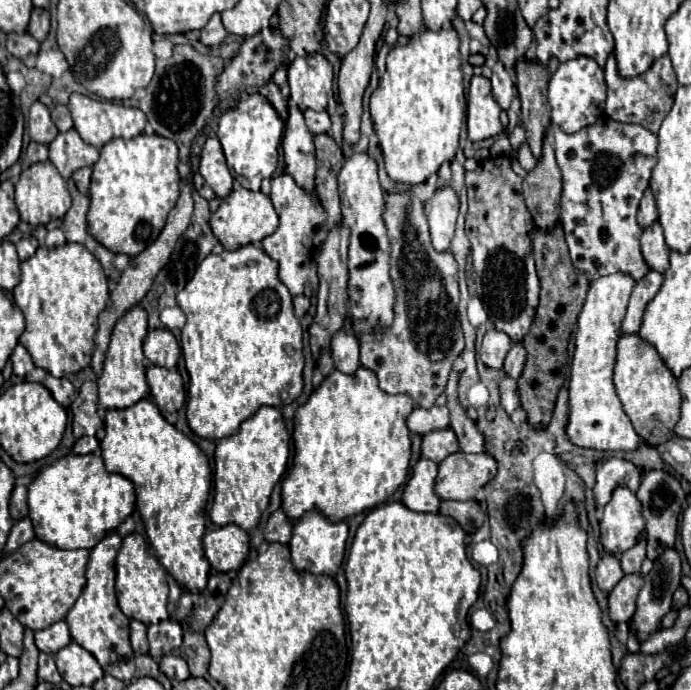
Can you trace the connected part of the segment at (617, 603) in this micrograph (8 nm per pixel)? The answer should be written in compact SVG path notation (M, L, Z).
M624 575L624 579L608 595L608 615L612 621L630 621L636 611L636 599L644 579L634 575Z

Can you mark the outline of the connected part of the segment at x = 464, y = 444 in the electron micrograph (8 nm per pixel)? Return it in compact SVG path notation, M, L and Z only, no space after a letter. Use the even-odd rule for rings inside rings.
M452 371L448 385L446 385L446 399L448 399L448 409L450 409L450 427L458 437L458 445L462 453L482 453L484 451L484 437L476 429L476 423L466 415L466 411L458 403L458 373Z

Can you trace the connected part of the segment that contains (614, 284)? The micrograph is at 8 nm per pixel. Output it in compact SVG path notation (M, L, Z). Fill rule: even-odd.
M616 273L592 281L584 307L578 315L574 333L576 349L570 365L570 415L566 425L568 439L584 449L594 451L636 451L640 437L636 435L630 419L626 417L616 389L612 383L612 369L616 361L616 341L620 337L620 323L626 315L628 297L636 281L630 275ZM618 323L618 327L614 325Z

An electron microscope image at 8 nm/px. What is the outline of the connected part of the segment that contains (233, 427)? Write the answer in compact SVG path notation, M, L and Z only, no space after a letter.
M250 243L236 251L208 255L188 285L176 295L176 301L186 315L180 341L190 375L186 419L198 437L218 441L236 435L240 423L262 405L280 409L302 393L302 327L294 317L290 291L278 279L278 263L270 259L260 245Z

